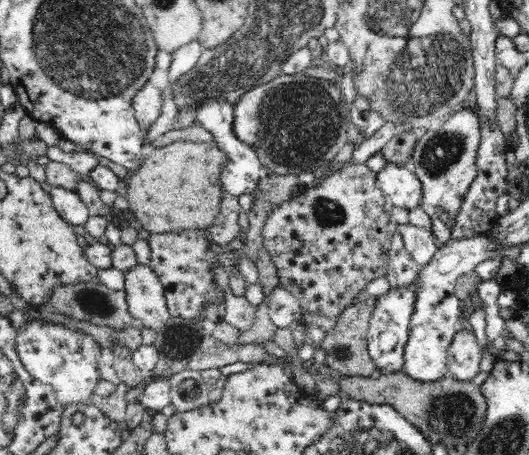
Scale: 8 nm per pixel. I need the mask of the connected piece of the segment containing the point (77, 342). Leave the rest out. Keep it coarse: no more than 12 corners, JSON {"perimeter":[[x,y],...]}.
{"perimeter":[[39,319],[17,331],[16,353],[60,405],[91,399],[102,349]]}

